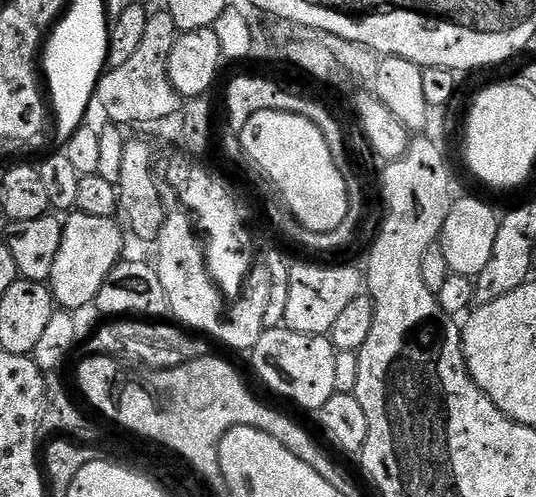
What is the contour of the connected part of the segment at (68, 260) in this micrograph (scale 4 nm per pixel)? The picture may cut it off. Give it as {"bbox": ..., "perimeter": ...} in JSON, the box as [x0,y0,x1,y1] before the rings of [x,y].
{"bbox":[50,211,125,311],"perimeter":[[[79,211],[69,212],[63,218],[62,243],[58,247],[58,255],[54,255],[50,278],[55,304],[61,310],[77,311],[76,309],[84,309],[87,305],[89,308],[95,302],[102,283],[106,283],[112,268],[120,264],[125,230],[120,230],[116,223],[110,217],[98,219],[98,215],[86,215]]]}

